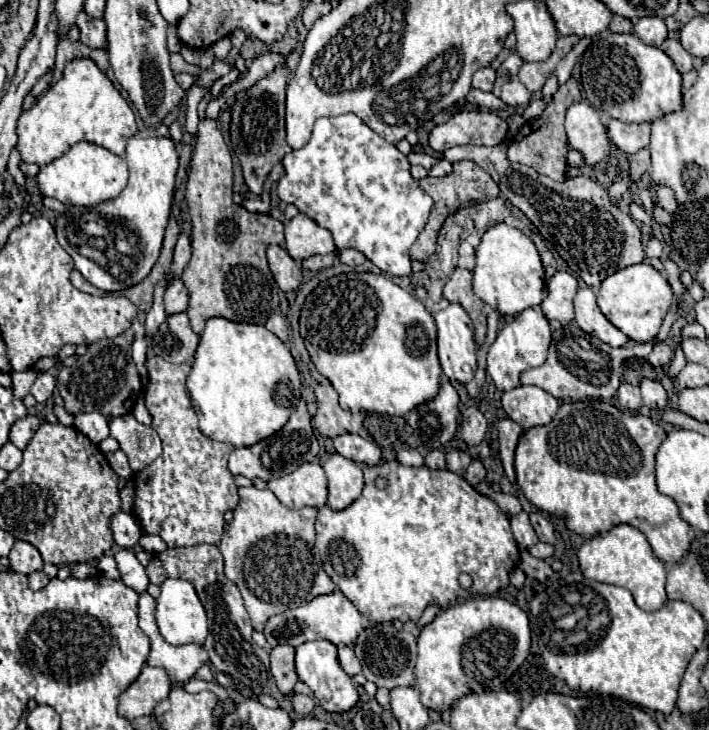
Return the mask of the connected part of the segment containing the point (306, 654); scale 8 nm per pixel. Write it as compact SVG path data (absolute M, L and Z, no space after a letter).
M311 641L297 647L295 671L299 681L303 681L319 701L319 705L329 713L345 713L359 701L359 691L353 685L353 679L343 671L337 659L337 647L329 641Z

